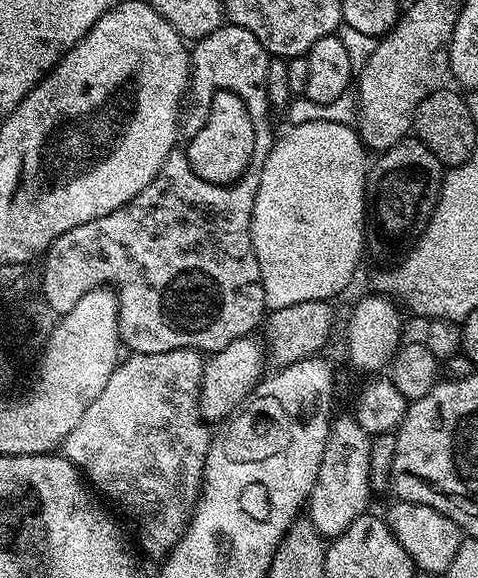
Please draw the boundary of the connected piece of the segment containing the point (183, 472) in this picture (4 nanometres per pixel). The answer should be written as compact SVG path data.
M176 349L175 351L163 351L162 353L133 353L129 358L122 360L117 366L117 370L107 379L107 387L103 387L103 392L99 394L99 399L83 411L83 419L72 428L67 435L63 446L63 455L77 466L78 470L87 478L88 484L94 490L106 493L113 501L121 504L121 509L137 524L137 529L141 532L141 545L145 548L145 553L149 557L164 559L169 556L178 539L185 534L185 528L189 526L189 518L193 516L193 508L197 505L197 500L201 497L201 480L205 474L205 460L209 450L211 440L211 429L201 416L201 408L197 405L201 398L201 376L205 370L205 361L202 354L195 349Z

